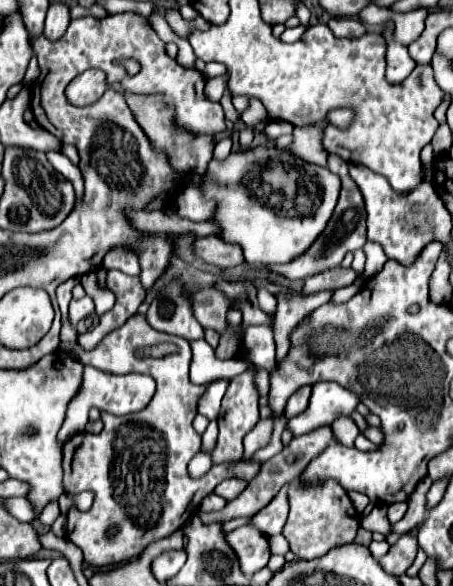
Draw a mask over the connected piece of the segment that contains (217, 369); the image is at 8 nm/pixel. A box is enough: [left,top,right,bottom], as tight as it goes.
[191,342,249,384]

